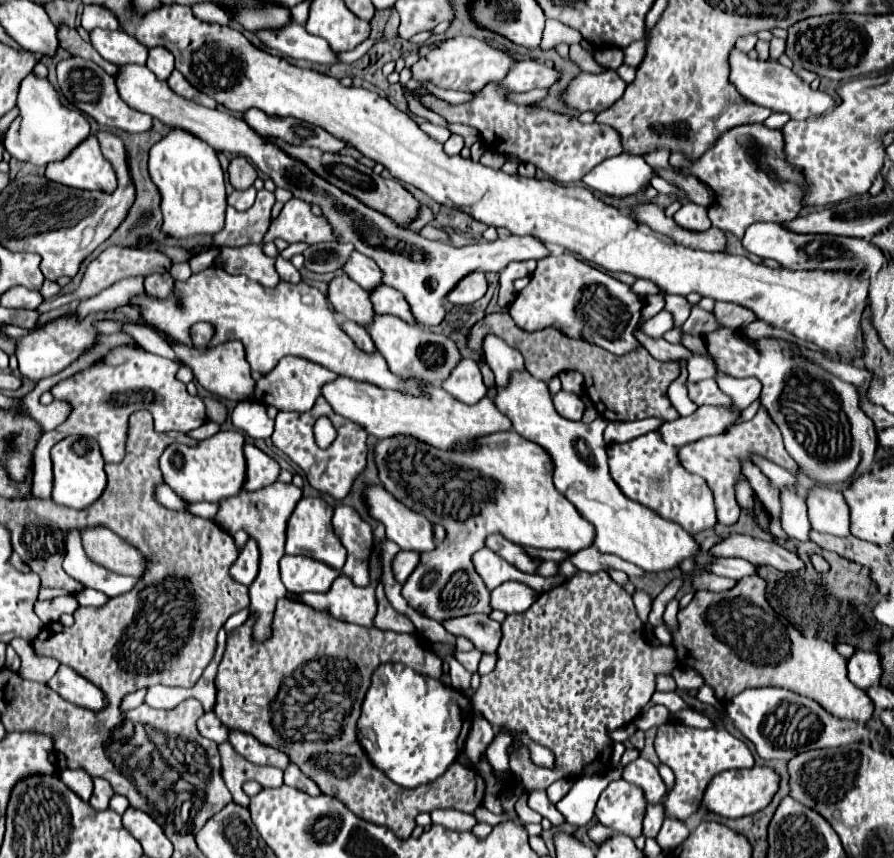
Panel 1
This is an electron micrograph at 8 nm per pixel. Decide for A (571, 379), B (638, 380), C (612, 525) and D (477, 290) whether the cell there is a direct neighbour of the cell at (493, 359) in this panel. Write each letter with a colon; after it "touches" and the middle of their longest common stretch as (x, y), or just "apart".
A: apart
B: touches (507, 344)
C: touches (509, 377)
D: apart

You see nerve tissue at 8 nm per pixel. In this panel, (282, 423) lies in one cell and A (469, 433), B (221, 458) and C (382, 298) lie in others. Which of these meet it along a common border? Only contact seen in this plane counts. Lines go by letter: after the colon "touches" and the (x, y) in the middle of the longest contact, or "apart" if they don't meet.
A: touches (343, 416)
B: apart
C: apart

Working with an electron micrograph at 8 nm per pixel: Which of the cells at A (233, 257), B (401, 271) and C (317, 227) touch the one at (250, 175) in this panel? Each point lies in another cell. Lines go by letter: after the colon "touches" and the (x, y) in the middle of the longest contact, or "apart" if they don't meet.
A: apart
B: touches (247, 159)
C: apart

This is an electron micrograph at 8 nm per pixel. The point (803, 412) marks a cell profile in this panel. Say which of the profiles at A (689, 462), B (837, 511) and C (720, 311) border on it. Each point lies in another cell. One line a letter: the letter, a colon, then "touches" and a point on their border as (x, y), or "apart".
A: touches (781, 436)
B: touches (826, 485)
C: touches (730, 327)

